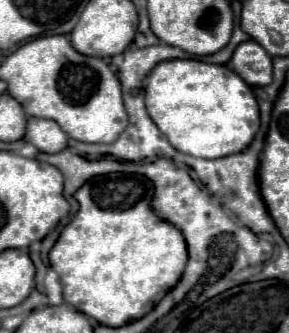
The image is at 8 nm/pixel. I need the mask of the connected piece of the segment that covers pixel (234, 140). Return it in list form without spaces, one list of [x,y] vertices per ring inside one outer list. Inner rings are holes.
[[[171,59],[155,65],[145,81],[145,105],[177,151],[201,159],[219,159],[243,151],[261,125],[251,87],[227,65],[197,59]]]

